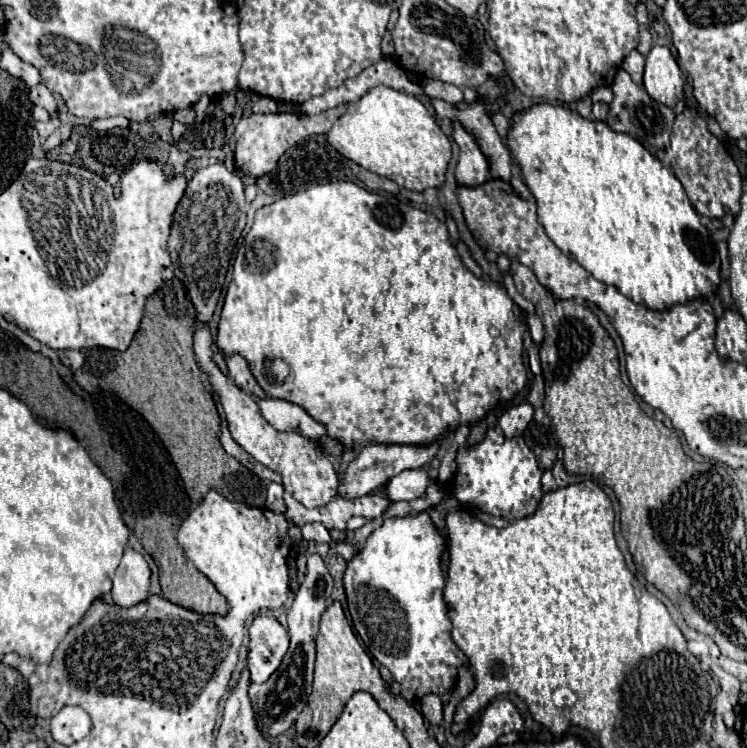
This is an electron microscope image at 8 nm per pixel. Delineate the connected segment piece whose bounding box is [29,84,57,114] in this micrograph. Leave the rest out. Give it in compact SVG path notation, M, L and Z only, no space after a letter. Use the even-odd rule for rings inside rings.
M39 84L39 86L35 86L33 90L31 90L31 100L33 100L33 104L39 104L39 106L43 106L45 110L49 110L51 114L55 112L55 108L57 108L57 102L55 102L55 98L53 98L53 94L51 94L51 90L45 86L45 84Z

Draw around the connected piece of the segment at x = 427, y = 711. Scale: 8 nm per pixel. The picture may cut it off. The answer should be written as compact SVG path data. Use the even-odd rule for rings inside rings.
M427 694L421 698L421 714L431 722L431 724L439 724L443 720L443 702L439 694Z

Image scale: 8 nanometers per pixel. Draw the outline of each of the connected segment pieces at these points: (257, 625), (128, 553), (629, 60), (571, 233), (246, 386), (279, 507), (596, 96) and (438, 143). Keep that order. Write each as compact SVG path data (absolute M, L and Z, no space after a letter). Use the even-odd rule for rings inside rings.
M257 616L249 628L249 638L247 666L251 682L261 684L279 668L289 648L289 634L275 618Z
M127 548L113 578L113 602L121 608L145 602L151 596L151 570L145 558Z
M637 50L629 52L629 56L623 60L623 70L629 72L629 76L633 78L635 84L641 84L641 78L643 78L643 66L645 66L645 56L639 54Z
M537 104L531 110L515 114L515 124L511 126L507 146L511 150L511 156L517 160L517 164L521 164L525 184L529 186L531 194L537 200L539 222L543 224L547 236L555 242L555 246L561 252L565 252L567 256L573 256L599 282L615 286L623 296L627 296L635 304L641 304L641 306L647 306L647 308L653 308L653 310L667 310L675 304L685 304L685 302L695 300L695 298L707 298L707 296L713 296L717 292L717 286L721 282L721 278L719 278L721 260L719 260L719 252L717 252L715 244L707 238L707 230L701 226L699 214L693 208L693 204L689 202L689 198L687 198L681 182L677 180L677 176L671 172L671 168L663 166L659 158L655 158L649 150L645 150L637 140L633 140L627 134L613 132L605 122L595 122L595 120L581 118L577 112L573 112L569 108L551 106L551 104Z
M233 354L233 356L225 356L225 362L227 362L227 368L229 368L229 376L235 380L235 384L241 390L245 390L245 392L249 392L249 394L253 394L257 398L265 398L265 392L261 390L261 386L253 378L253 374L251 374L245 358Z
M271 482L269 488L267 488L267 504L265 504L269 510L273 512L283 512L285 510L285 504L283 504L283 486L281 484L275 484Z
M601 86L601 88L595 88L591 94L589 94L589 98L593 100L593 102L611 102L613 100L613 92L611 92L611 88L607 88L607 86Z
M375 86L351 104L333 124L327 140L341 156L361 164L361 168L393 178L401 188L415 192L439 188L445 182L445 170L451 160L451 142L423 102L389 86Z

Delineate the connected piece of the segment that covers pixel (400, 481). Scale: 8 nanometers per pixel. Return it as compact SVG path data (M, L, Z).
M425 468L403 470L401 474L393 476L391 482L387 482L385 492L387 496L391 496L391 500L417 500L425 496L429 484L431 484L431 478Z

